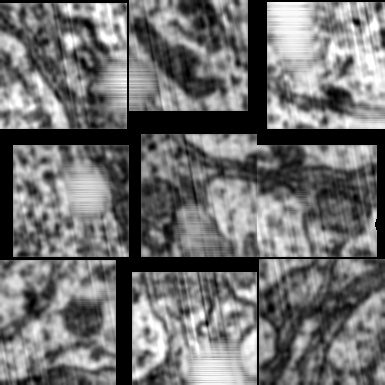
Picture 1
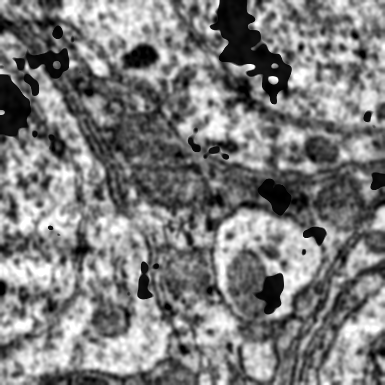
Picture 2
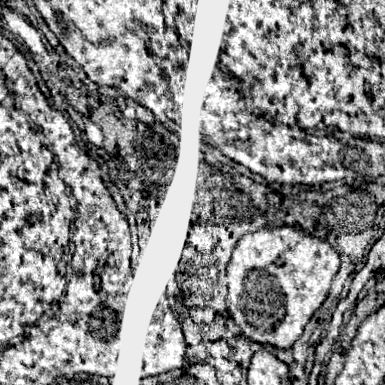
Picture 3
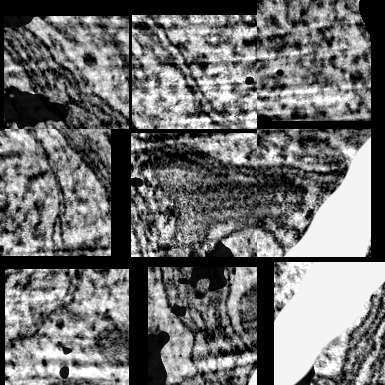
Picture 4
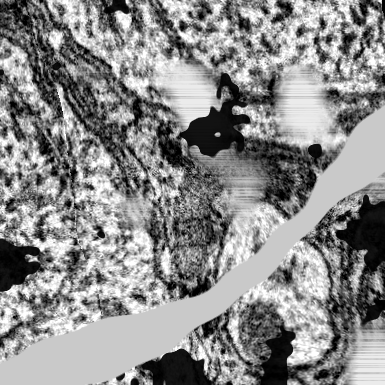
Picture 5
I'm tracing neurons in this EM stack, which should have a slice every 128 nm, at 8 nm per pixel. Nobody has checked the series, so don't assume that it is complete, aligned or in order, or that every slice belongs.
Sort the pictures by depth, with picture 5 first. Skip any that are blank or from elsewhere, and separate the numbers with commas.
5, 4, 3, 2, 1

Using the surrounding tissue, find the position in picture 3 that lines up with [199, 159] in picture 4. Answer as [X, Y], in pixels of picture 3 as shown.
[235, 170]

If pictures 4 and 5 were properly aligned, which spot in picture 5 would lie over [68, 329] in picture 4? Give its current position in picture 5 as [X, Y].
[66, 318]

